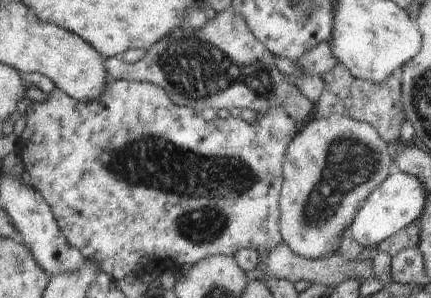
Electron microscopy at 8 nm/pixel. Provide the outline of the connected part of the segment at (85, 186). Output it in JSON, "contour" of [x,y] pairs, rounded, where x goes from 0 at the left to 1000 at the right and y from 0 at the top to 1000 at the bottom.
{"contour":[[[253,262],[237,302],[237,319],[227,332],[200,339],[174,336],[125,289],[109,336],[77,339],[60,362],[60,386],[58,433],[39,460],[37,503],[51,530],[56,570],[72,591],[74,628],[95,648],[114,688],[153,809],[200,869],[225,876],[234,906],[260,926],[267,943],[299,919],[327,926],[350,916],[369,930],[381,913],[399,913],[429,889],[450,889],[466,869],[494,856],[541,862],[548,846],[564,836],[629,846],[657,812],[645,762],[650,735],[645,671],[657,617],[654,550],[666,487],[694,433],[687,409],[661,376],[657,352],[626,362],[622,379],[596,383],[587,413],[524,379],[473,409],[464,379],[397,342],[390,315],[364,285]]]}

